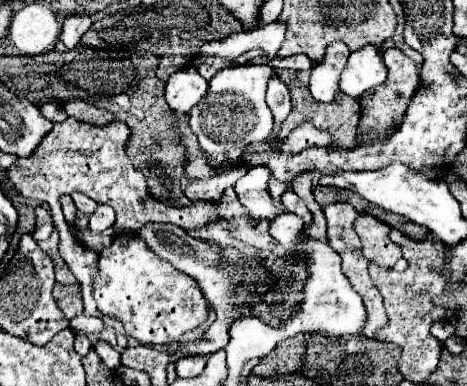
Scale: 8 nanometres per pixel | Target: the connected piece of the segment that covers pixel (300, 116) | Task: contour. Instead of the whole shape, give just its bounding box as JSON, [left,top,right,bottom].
[278,84,360,150]

